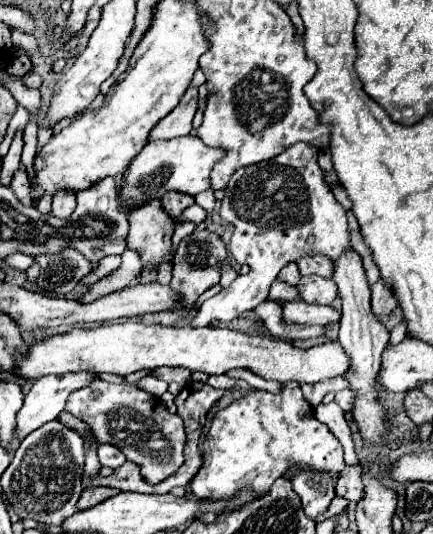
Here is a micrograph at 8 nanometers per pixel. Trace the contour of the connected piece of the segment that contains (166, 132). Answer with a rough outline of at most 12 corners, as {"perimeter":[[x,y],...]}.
{"perimeter":[[188,87],[176,109],[150,131],[174,139],[192,131],[198,89]]}

